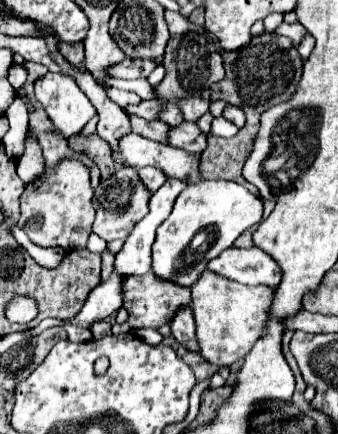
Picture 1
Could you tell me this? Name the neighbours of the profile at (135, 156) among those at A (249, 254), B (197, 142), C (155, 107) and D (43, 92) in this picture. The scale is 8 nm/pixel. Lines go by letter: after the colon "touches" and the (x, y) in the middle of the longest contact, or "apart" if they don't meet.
A: apart
B: touches (180, 148)
C: apart
D: apart

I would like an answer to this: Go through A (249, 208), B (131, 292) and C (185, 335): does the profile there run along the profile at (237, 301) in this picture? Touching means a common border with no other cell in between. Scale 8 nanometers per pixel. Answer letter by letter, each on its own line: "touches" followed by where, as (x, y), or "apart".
A: touches (198, 277)
B: touches (190, 295)
C: touches (194, 327)

